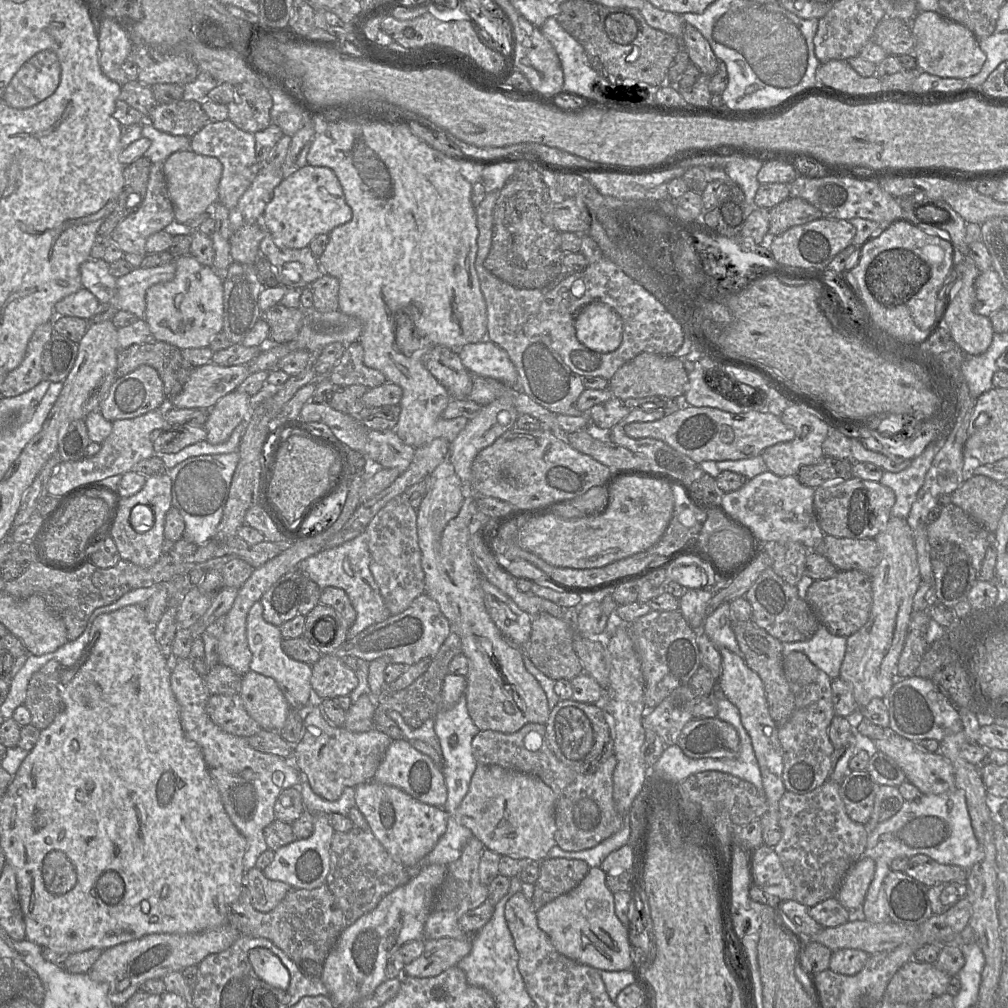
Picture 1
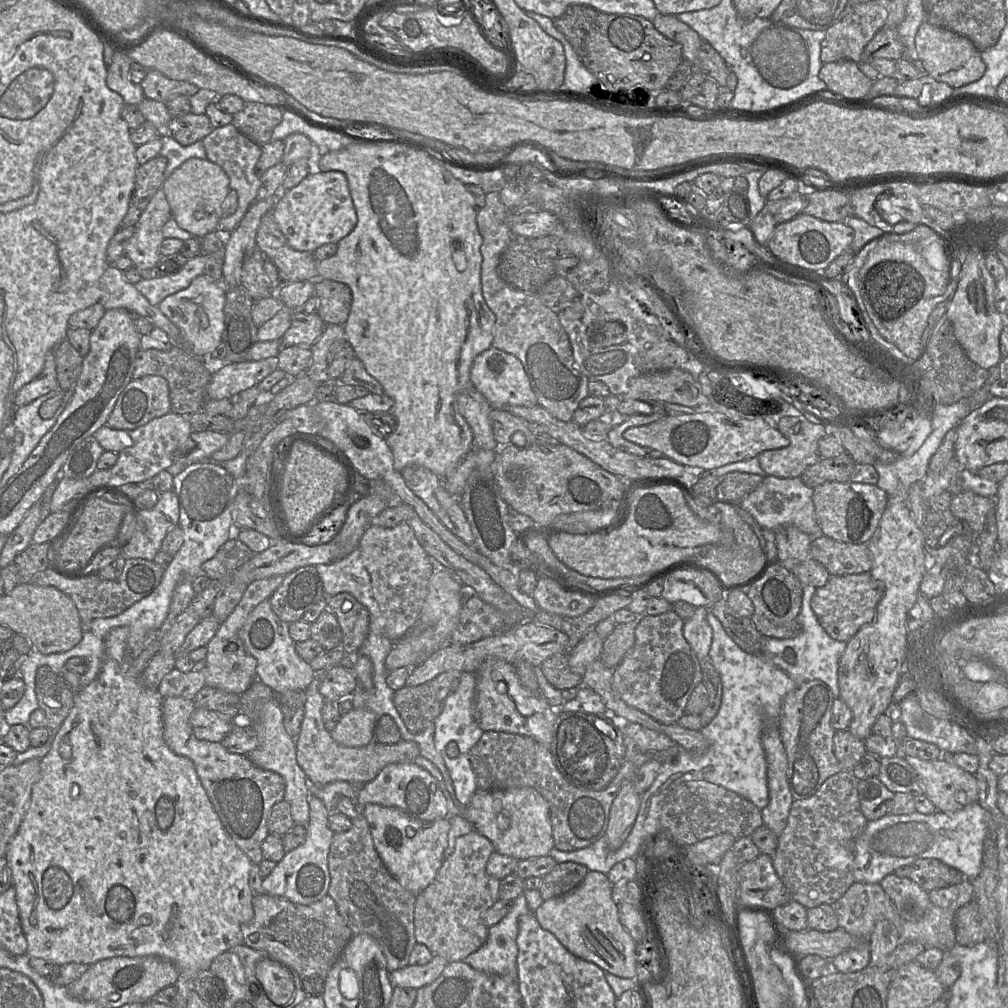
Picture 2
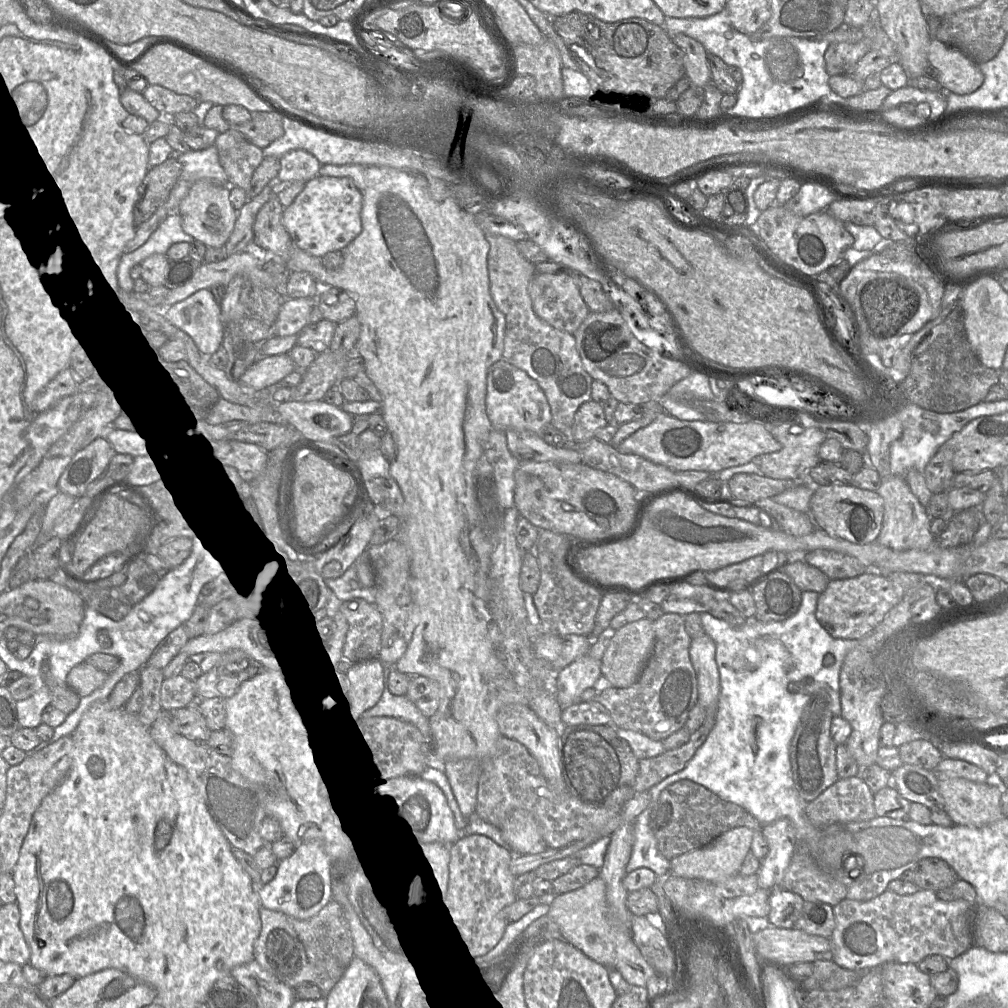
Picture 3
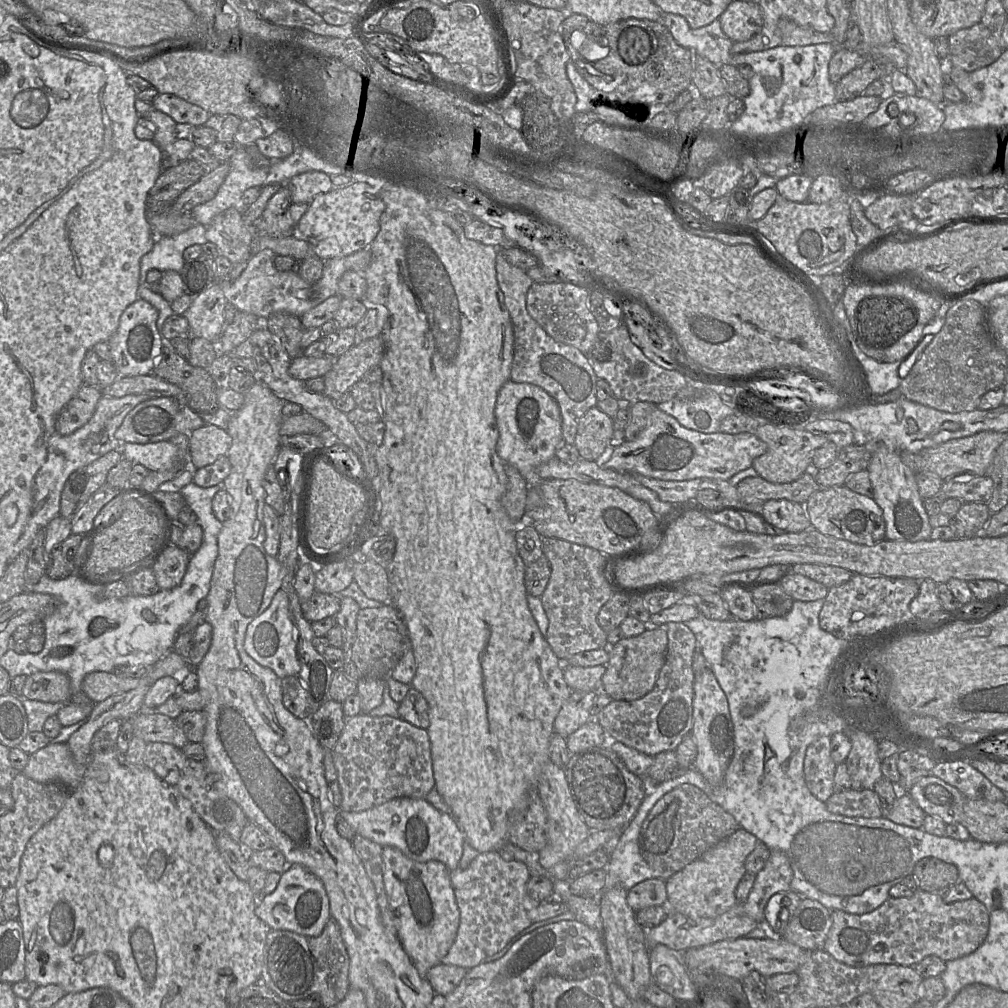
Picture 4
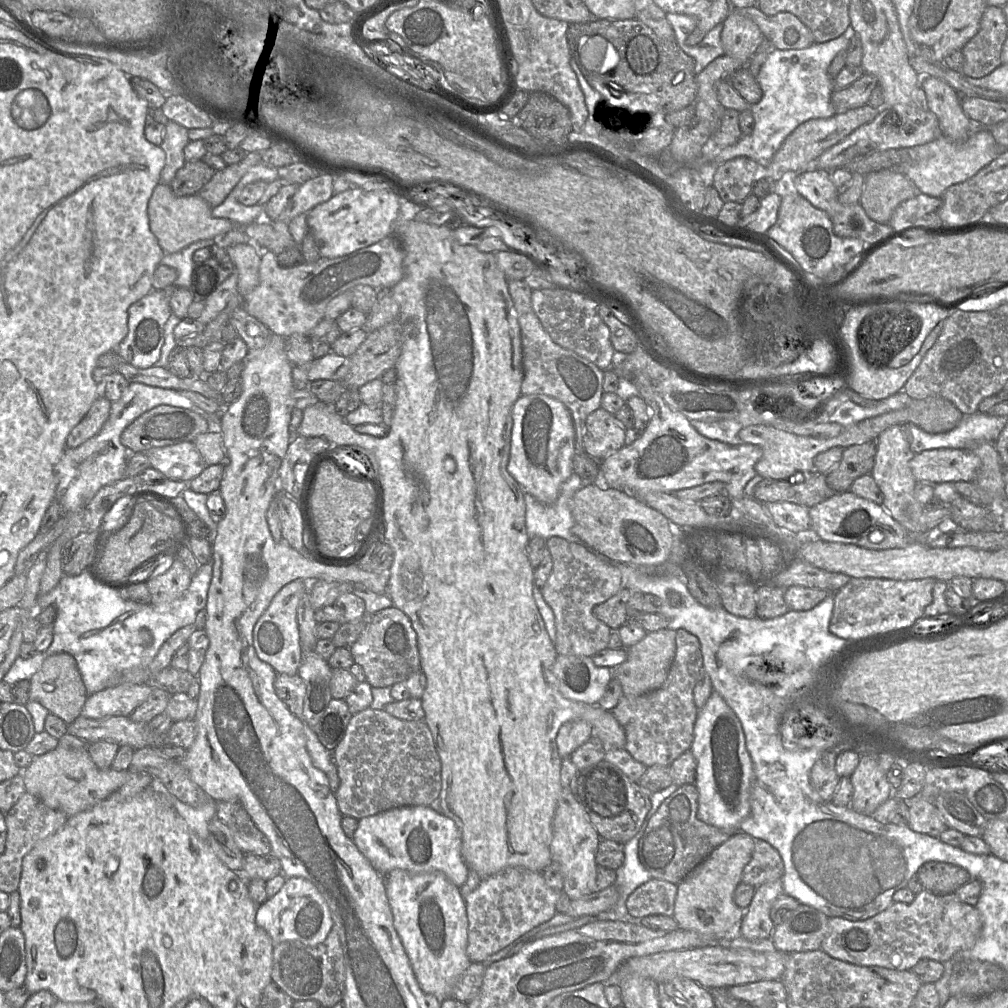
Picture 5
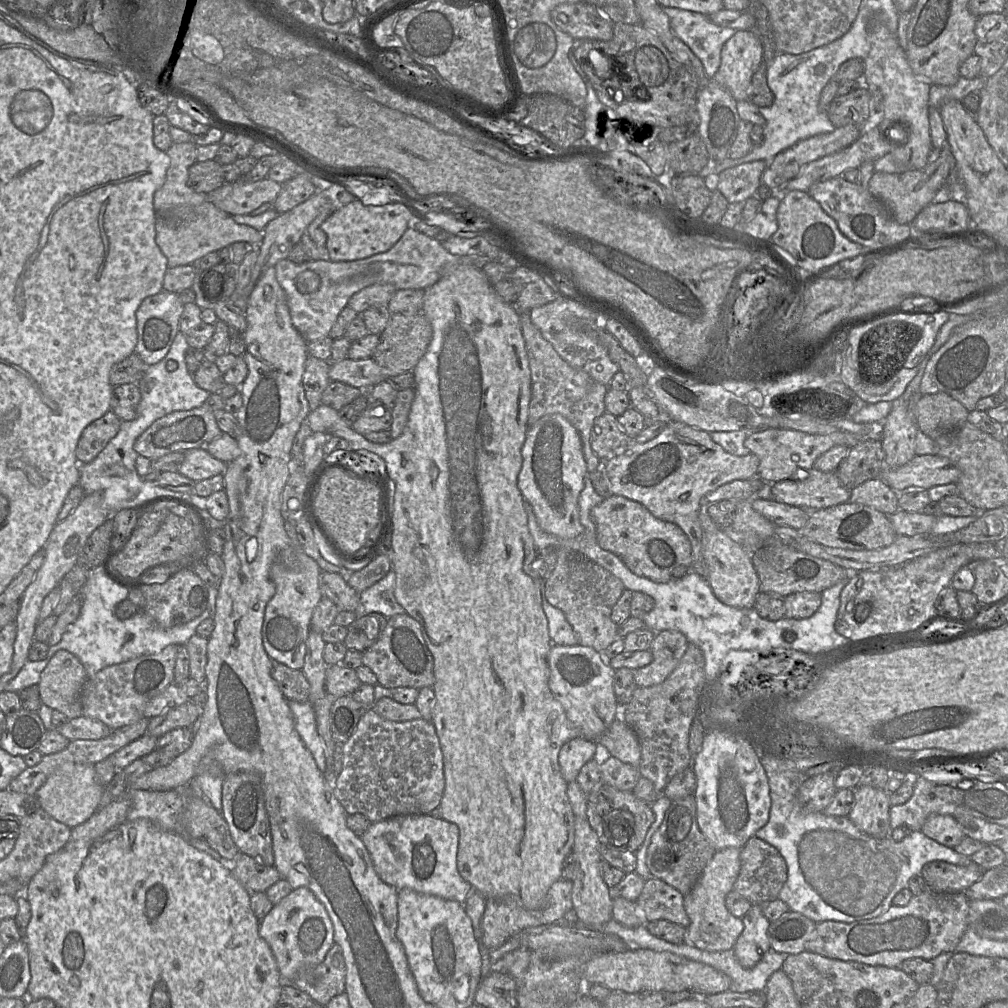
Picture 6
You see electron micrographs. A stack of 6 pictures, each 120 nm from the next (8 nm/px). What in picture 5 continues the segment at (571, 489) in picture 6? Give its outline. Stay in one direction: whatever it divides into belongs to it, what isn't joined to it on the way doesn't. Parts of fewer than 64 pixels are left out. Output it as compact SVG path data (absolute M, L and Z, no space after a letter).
M543 394L521 395L512 407L510 456L507 471L522 490L545 505L558 498L562 484L573 474L575 429L571 414L559 400Z

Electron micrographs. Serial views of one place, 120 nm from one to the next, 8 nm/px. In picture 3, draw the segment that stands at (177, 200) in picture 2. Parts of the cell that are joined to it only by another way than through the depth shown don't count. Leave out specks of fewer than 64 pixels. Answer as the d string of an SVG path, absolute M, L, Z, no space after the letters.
M208 180L196 181L180 202L177 211L184 232L207 247L225 247L238 214L229 199L230 188L231 186L216 185Z

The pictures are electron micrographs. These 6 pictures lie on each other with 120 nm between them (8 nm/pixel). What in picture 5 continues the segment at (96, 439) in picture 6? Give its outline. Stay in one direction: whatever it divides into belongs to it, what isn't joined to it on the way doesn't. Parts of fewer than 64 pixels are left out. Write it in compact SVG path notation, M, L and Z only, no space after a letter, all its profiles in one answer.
M100 395L91 405L87 414L71 430L66 439L68 448L76 448L97 435L110 415L111 402Z

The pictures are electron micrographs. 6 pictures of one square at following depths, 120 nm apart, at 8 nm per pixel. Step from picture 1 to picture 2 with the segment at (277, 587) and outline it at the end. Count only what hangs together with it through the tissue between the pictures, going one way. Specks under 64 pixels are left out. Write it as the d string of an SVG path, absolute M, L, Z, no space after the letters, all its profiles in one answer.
M305 566L286 575L269 601L280 620L294 623L325 597L323 583L315 566Z

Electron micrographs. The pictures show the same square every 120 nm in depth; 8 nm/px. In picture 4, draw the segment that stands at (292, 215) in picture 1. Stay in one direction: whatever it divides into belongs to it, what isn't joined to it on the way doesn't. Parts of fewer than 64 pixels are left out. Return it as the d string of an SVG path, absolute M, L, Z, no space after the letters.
M354 182L342 188L333 187L327 193L317 195L309 204L306 213L295 226L295 233L305 240L310 252L323 261L351 255L369 247L380 230L380 218L385 210L385 203L379 189L365 182Z

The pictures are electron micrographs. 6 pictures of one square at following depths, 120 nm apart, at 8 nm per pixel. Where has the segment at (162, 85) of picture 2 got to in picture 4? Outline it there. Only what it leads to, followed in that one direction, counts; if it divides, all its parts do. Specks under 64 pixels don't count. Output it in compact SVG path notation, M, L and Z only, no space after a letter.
M159 93L151 104L154 109L167 114L176 123L191 124L195 127L204 125L210 116L210 113L200 106L169 93Z

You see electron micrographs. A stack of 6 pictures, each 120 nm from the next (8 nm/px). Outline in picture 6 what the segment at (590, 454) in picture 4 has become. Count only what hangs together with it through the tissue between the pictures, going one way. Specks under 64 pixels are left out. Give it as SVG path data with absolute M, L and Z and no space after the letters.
M605 411L595 419L590 441L593 452L603 461L617 455L614 450L626 448L631 440L619 425L617 417Z

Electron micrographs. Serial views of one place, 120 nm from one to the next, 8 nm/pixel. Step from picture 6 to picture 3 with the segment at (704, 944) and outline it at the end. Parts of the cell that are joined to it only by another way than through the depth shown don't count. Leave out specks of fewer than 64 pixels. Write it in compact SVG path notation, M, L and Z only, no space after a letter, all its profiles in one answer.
M746 827L731 829L707 845L676 856L670 860L670 873L683 878L719 881L739 873L741 865L751 850L755 831Z

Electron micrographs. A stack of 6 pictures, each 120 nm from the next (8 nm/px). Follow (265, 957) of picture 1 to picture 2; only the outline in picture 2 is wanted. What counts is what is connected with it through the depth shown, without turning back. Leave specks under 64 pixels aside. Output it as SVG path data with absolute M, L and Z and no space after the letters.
M268 957L256 964L255 972L266 995L273 1003L282 1006L291 1000L295 984L293 973L287 966Z

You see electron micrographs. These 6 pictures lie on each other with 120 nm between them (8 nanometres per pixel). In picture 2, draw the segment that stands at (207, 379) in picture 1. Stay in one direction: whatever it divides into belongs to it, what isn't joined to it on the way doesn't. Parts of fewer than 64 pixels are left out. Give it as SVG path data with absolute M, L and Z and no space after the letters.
M277 357L228 363L211 375L207 385L207 397L211 400L230 399L248 388L257 386L276 369L278 369Z

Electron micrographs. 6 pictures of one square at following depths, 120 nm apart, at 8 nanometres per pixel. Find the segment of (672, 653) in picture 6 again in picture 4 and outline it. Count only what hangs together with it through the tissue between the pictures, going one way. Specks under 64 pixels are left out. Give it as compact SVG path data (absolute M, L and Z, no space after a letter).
M667 625L646 629L635 637L623 637L609 652L610 658L602 677L602 690L613 700L633 701L644 697L656 684L665 663L667 649Z

